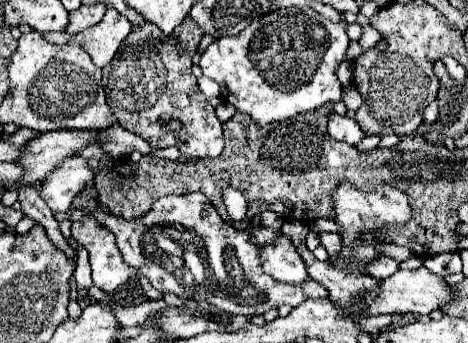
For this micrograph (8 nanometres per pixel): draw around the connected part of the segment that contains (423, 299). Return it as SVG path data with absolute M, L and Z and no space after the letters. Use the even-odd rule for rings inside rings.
M427 267L415 269L415 271L403 271L399 269L395 275L385 277L379 281L379 293L363 295L365 311L361 311L361 317L373 317L373 315L385 315L385 313L415 313L415 315L429 315L433 309L439 309L441 303L449 303L451 289L445 283L443 277L433 275Z

